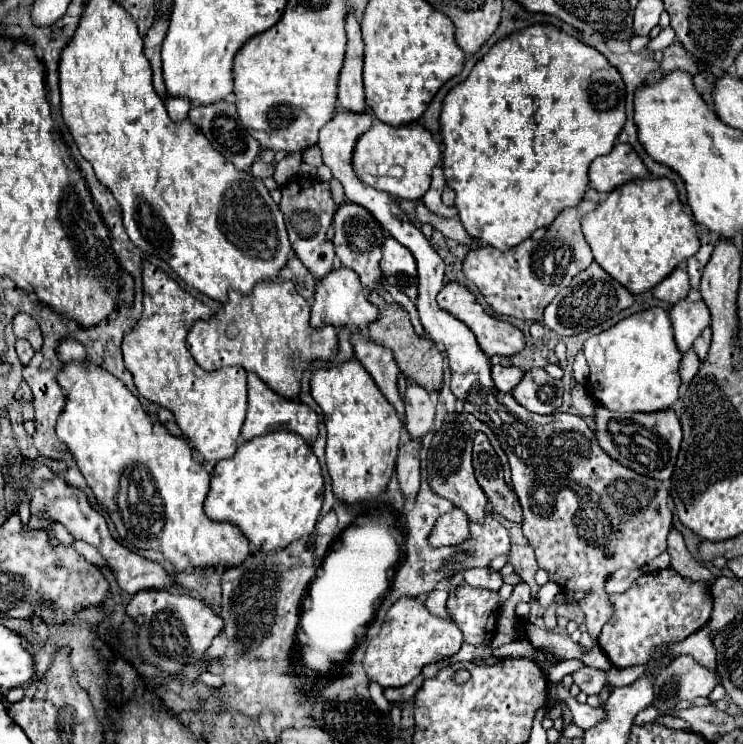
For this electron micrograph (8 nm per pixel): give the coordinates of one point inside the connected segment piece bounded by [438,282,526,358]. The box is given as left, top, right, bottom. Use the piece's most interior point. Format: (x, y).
(497, 338)

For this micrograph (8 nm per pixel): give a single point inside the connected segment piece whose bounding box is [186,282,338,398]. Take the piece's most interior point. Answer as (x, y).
(268, 331)

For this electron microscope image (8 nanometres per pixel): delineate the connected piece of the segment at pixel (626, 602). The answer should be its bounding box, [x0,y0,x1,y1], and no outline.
[598,568,712,668]

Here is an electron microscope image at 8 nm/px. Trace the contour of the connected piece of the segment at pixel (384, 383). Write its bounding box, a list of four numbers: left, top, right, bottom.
[352,332,404,418]

